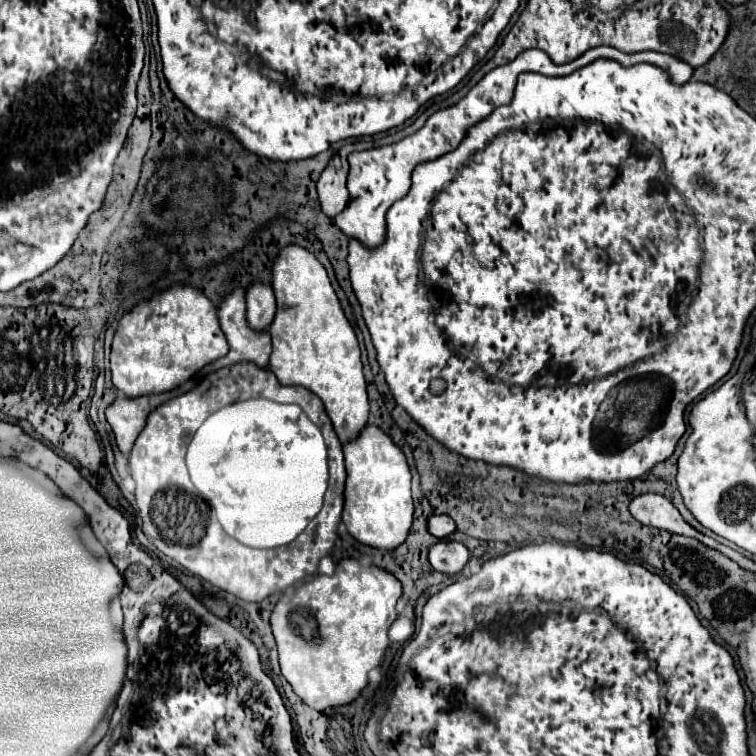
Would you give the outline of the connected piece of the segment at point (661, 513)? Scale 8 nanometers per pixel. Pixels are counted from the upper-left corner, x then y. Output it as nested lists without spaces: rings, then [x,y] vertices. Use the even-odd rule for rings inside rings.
[[[641,494],[637,498],[631,500],[629,504],[629,512],[631,516],[645,524],[645,526],[651,526],[651,528],[661,528],[661,530],[669,530],[669,532],[675,532],[675,534],[683,534],[683,536],[691,536],[691,538],[697,538],[699,542],[723,552],[725,556],[729,556],[733,562],[737,562],[741,568],[747,568],[751,572],[755,572],[755,562],[751,558],[745,558],[743,554],[727,548],[725,544],[697,532],[693,526],[689,526],[683,516],[679,514],[679,510],[665,498],[665,496],[659,496],[659,494]]]

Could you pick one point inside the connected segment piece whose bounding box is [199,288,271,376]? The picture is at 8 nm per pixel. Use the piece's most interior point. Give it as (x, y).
(244, 343)

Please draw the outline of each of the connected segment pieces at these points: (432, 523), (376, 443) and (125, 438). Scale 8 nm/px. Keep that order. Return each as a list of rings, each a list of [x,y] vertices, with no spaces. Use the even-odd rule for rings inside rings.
[[[431,514],[427,518],[427,526],[435,538],[447,538],[455,530],[455,522],[443,514]]]
[[[365,424],[355,440],[343,444],[345,454],[345,504],[343,522],[349,534],[361,544],[393,550],[403,544],[413,522],[413,498],[411,498],[411,472],[403,450],[373,424]]]
[[[187,380],[185,384],[169,390],[169,392],[161,392],[161,394],[147,394],[147,396],[139,396],[139,398],[127,398],[127,396],[117,396],[105,410],[105,418],[111,424],[111,430],[115,434],[117,446],[119,450],[127,456],[133,448],[135,438],[139,436],[139,432],[145,426],[145,418],[149,414],[149,410],[157,408],[159,404],[167,402],[169,398],[175,398],[179,394],[183,394],[185,390],[193,388],[195,380]]]

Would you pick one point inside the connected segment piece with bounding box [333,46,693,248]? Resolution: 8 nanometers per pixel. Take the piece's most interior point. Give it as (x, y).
(378, 177)

